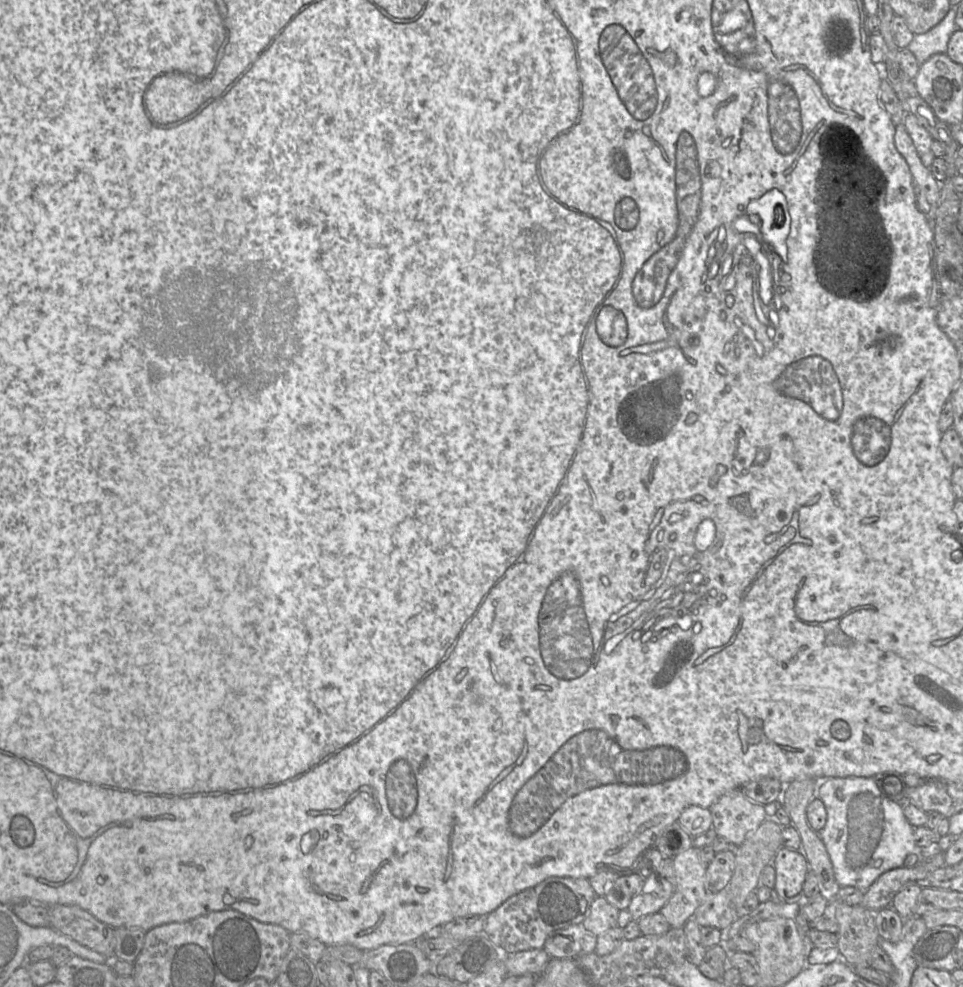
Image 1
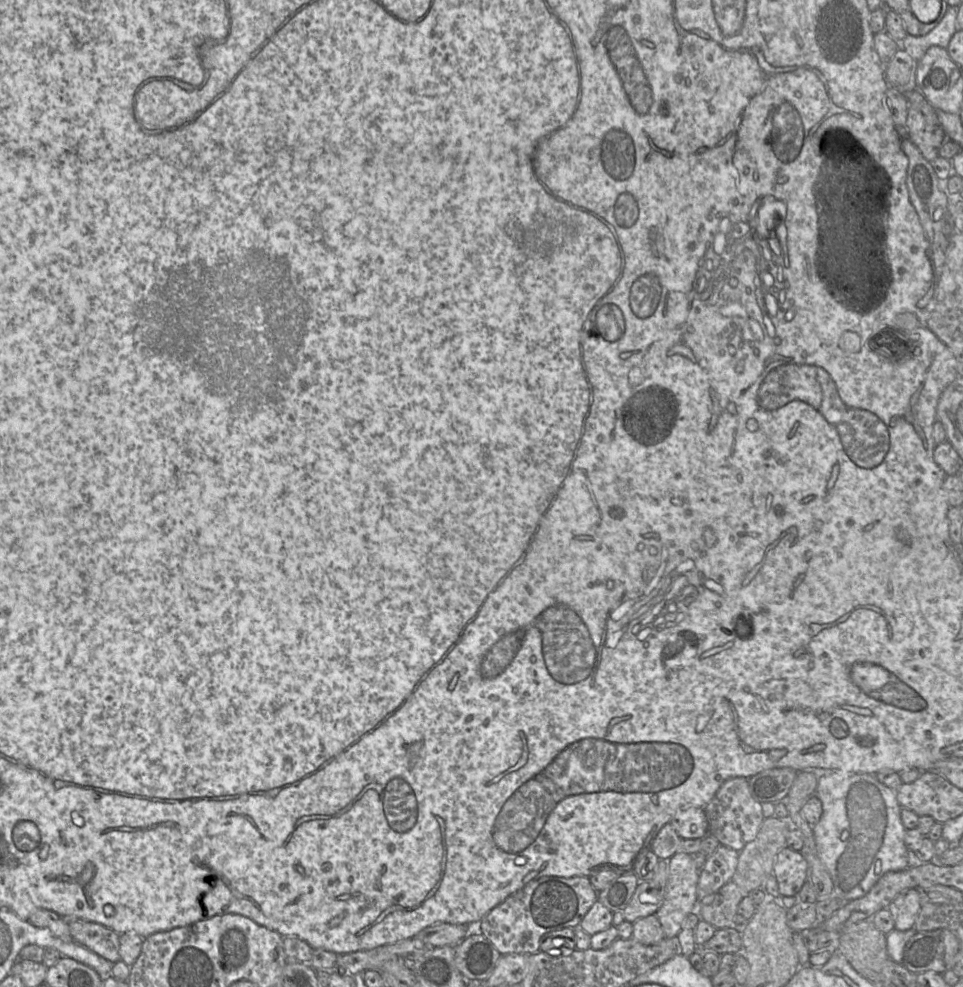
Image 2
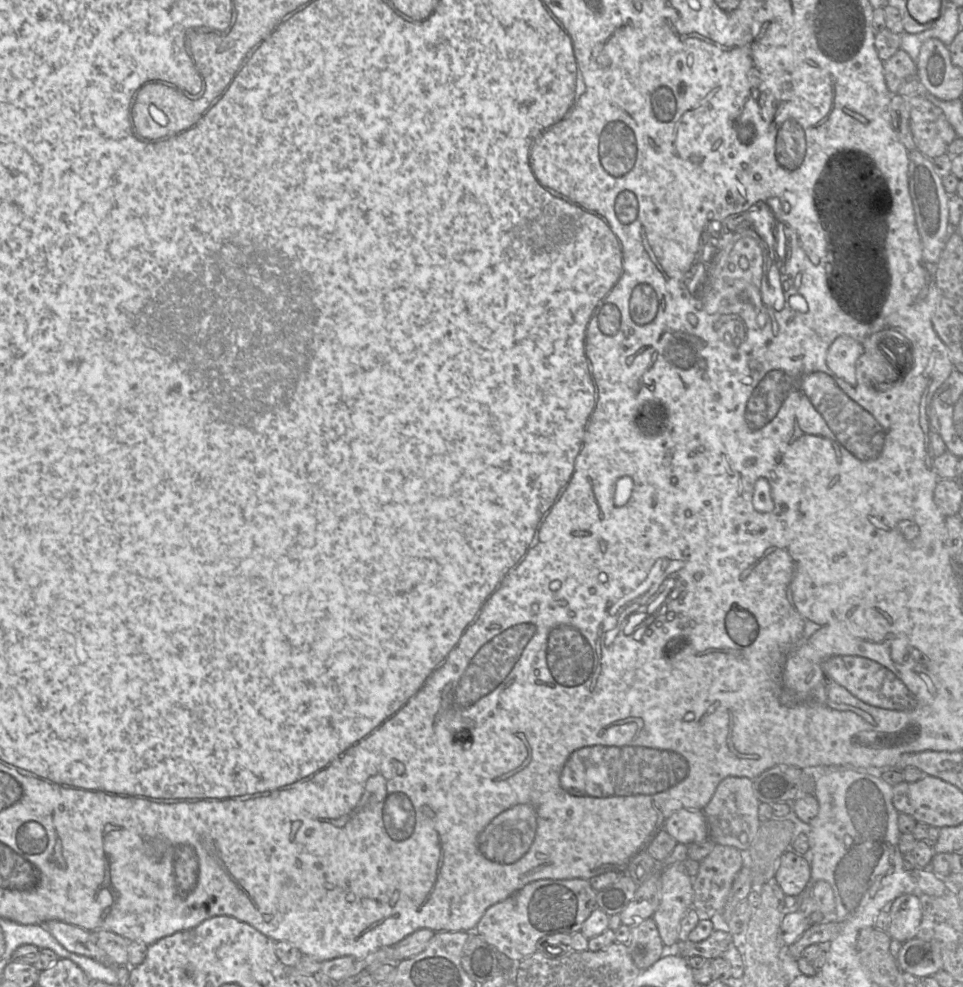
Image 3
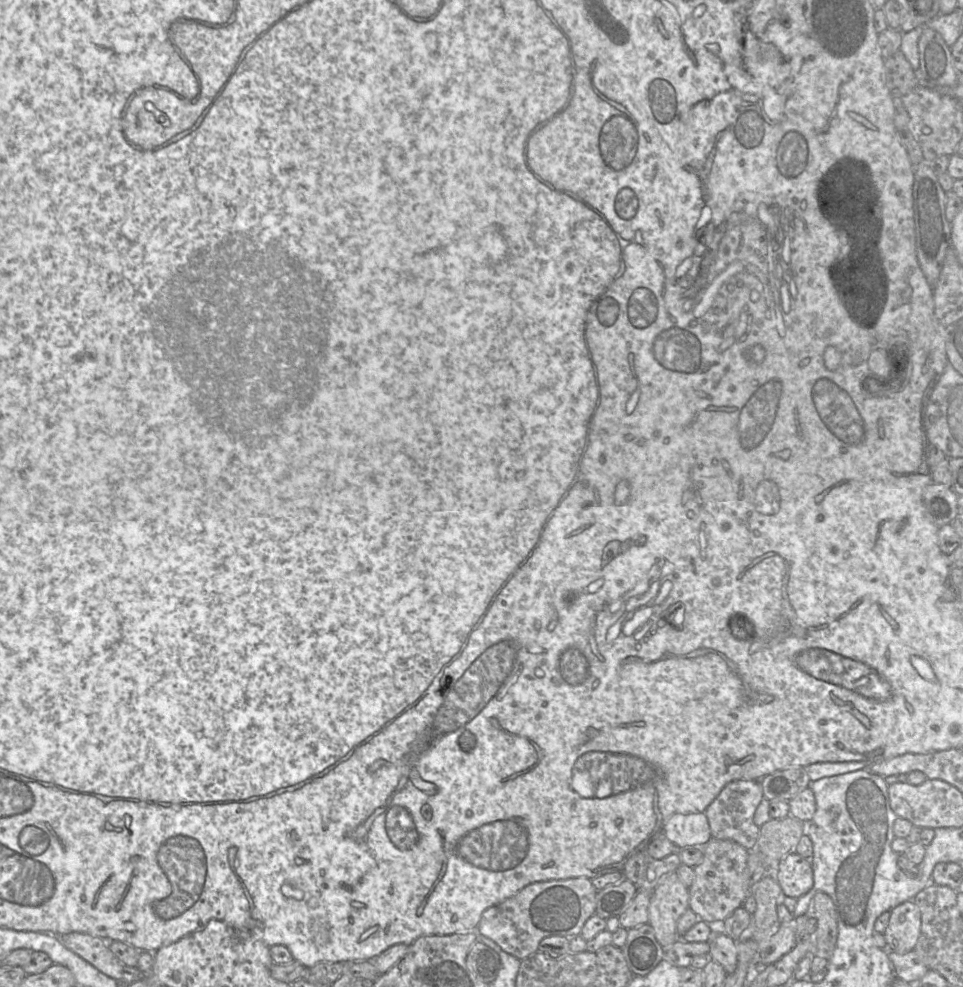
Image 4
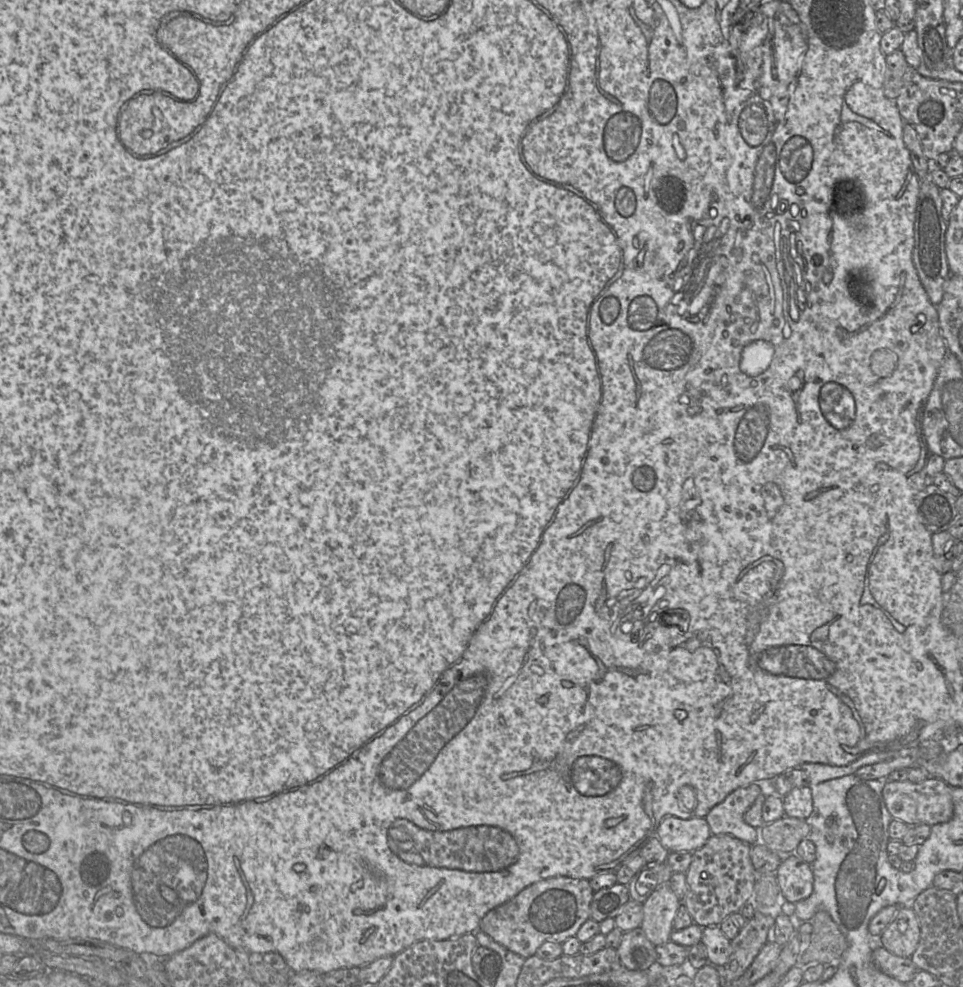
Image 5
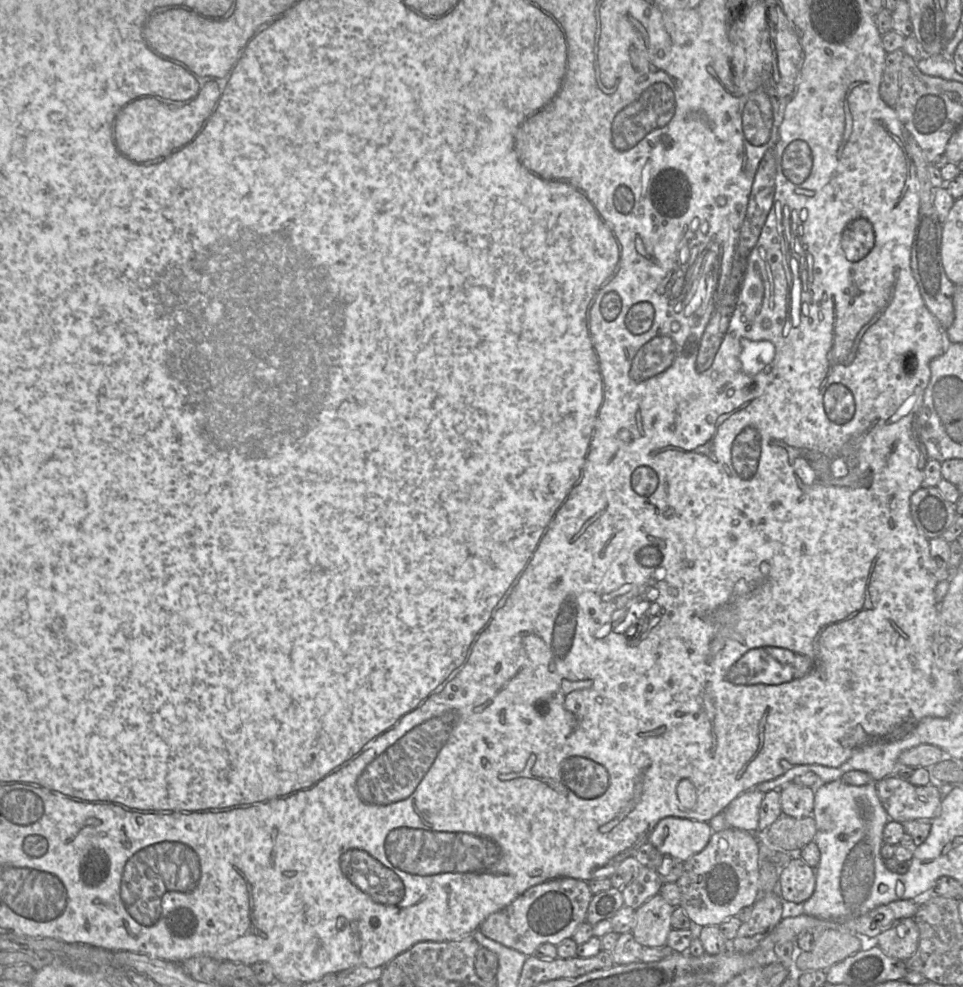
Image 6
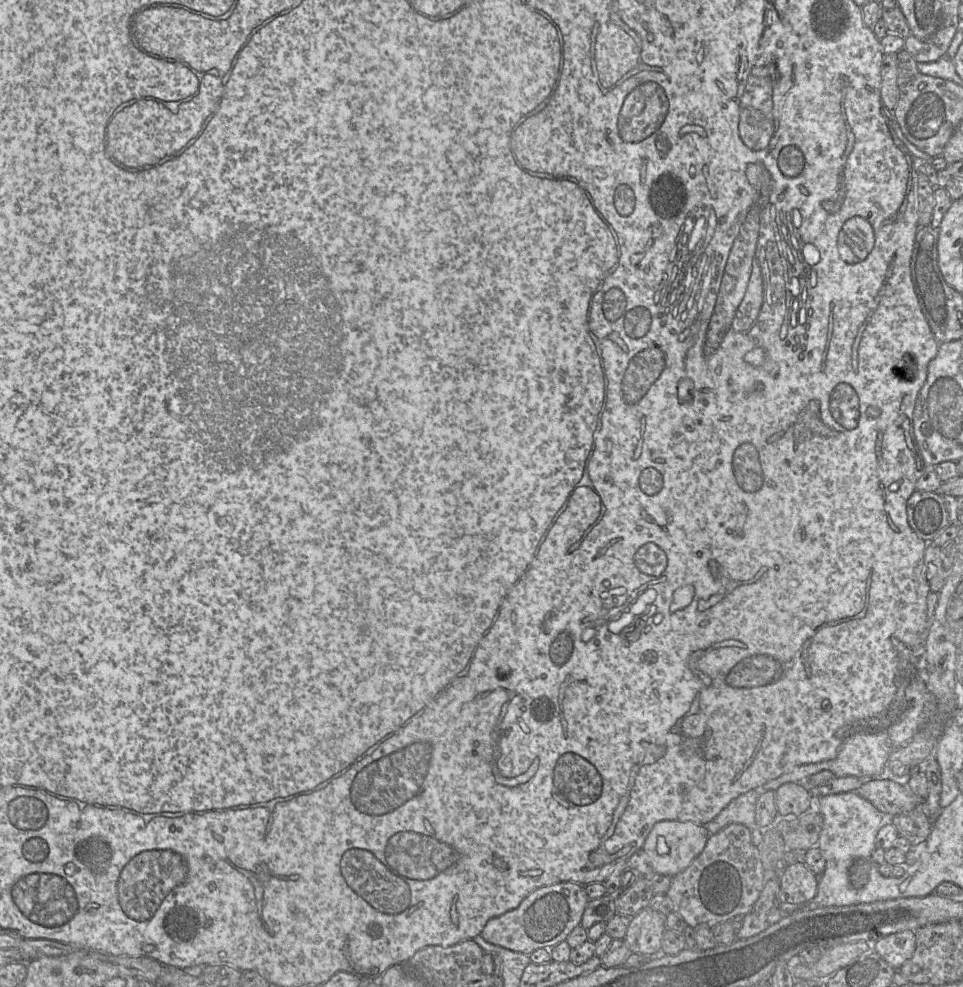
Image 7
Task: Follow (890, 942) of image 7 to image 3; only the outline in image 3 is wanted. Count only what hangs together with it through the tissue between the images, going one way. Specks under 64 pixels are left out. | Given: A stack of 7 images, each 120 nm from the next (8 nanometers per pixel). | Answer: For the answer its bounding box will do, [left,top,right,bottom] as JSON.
[887,893,922,943]

